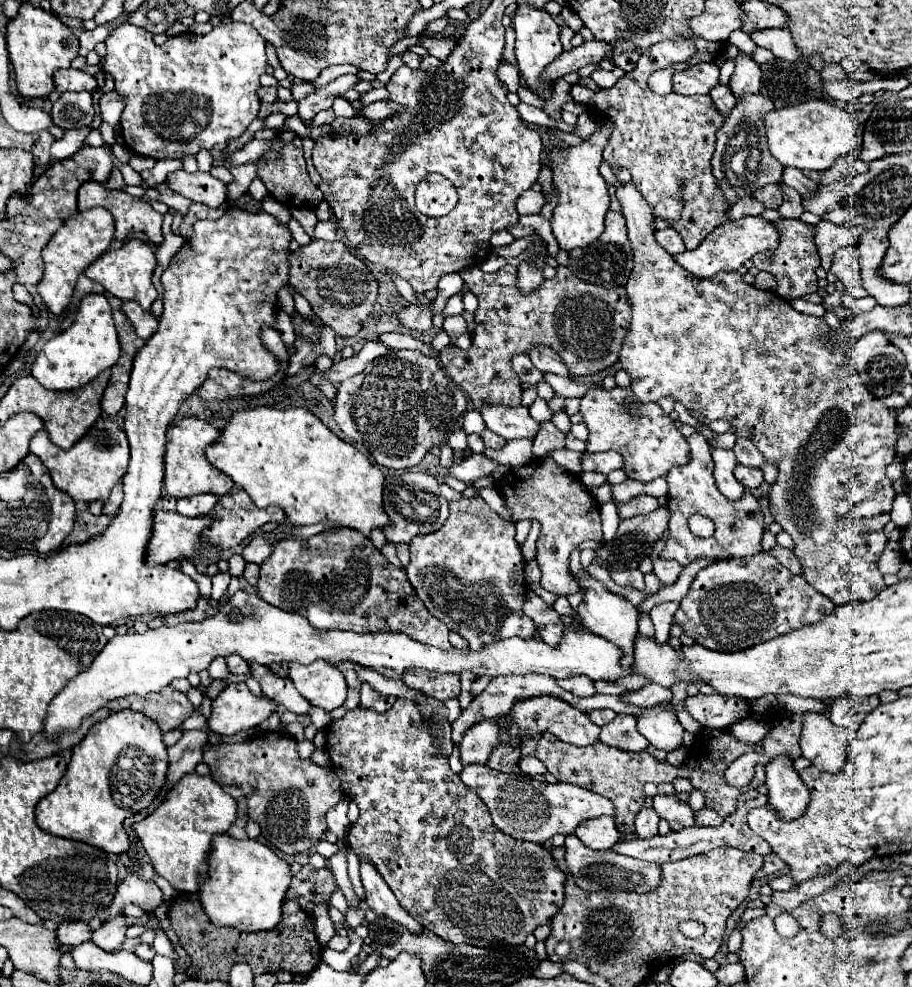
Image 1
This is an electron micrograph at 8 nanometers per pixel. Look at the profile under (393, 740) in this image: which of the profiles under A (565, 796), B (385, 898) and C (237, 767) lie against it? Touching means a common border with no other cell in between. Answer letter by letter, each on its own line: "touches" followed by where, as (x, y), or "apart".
A: touches (491, 817)
B: touches (393, 893)
C: touches (338, 779)

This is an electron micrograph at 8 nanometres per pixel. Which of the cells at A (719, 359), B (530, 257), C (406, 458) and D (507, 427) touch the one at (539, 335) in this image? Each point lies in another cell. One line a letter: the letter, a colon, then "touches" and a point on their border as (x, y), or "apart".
A: touches (629, 322)
B: touches (518, 288)
C: touches (450, 378)
D: touches (500, 404)

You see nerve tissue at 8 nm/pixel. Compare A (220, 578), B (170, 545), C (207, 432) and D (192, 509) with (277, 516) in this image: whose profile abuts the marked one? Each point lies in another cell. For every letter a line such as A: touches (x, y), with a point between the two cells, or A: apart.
A: apart
B: touches (205, 530)
C: touches (229, 493)
D: touches (214, 506)

